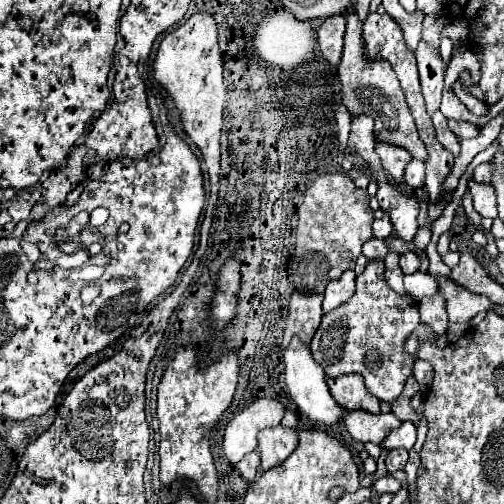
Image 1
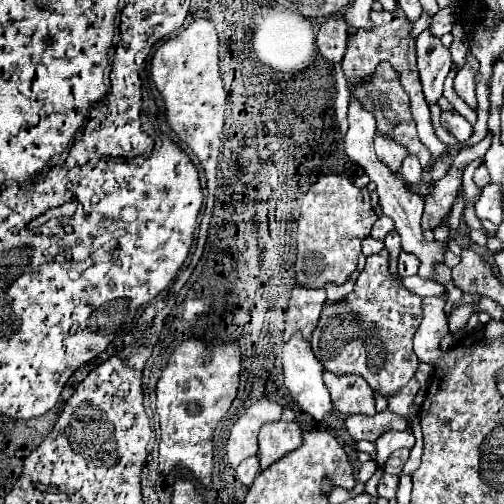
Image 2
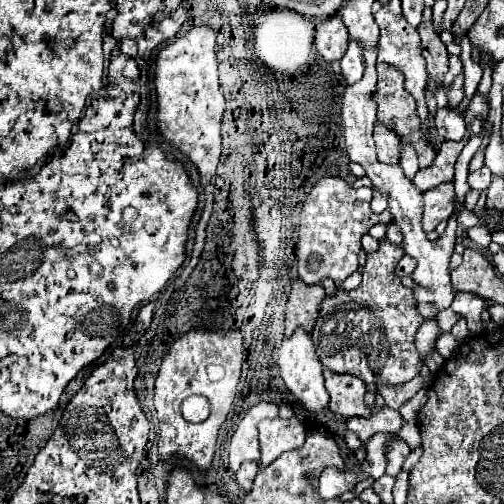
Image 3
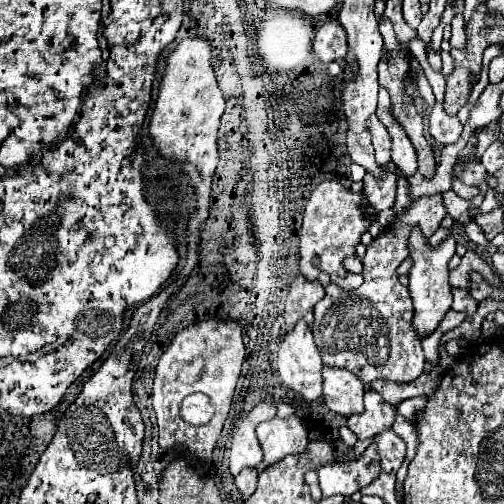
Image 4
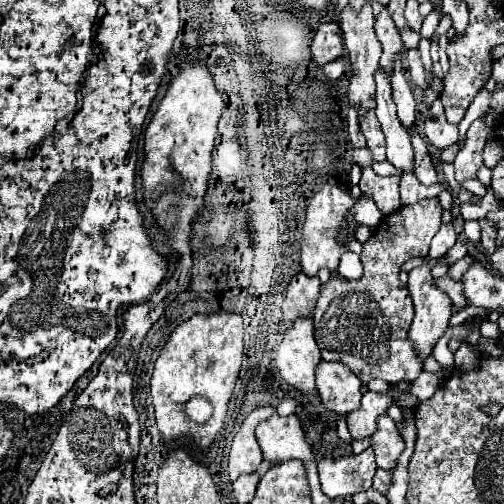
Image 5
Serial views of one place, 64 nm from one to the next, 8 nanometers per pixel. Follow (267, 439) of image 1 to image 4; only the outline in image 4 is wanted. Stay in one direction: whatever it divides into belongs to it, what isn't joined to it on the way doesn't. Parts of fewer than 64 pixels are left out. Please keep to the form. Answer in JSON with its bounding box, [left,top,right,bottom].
[256,416,308,466]

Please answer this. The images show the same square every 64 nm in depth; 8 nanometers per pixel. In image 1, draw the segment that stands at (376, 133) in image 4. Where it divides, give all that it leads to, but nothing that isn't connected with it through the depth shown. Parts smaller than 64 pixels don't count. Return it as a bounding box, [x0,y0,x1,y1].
[376,144,412,184]

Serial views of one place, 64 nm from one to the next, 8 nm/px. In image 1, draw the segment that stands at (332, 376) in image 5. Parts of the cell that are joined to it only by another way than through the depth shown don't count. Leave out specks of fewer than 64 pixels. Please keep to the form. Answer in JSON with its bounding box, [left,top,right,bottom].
[330,374,380,412]

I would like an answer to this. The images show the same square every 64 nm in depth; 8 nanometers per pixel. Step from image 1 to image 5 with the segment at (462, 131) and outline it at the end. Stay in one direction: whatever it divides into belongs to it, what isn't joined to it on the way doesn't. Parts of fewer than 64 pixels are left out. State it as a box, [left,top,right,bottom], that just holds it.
[424,98,458,148]

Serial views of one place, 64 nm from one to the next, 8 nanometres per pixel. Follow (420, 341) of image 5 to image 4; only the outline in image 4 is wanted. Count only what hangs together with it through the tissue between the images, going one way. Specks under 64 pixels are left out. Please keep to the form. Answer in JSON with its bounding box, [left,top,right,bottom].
[408,228,456,336]

